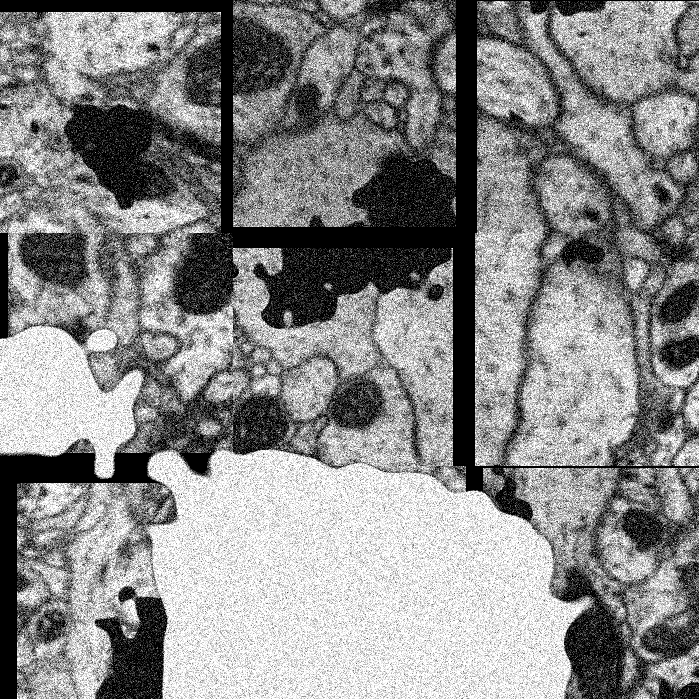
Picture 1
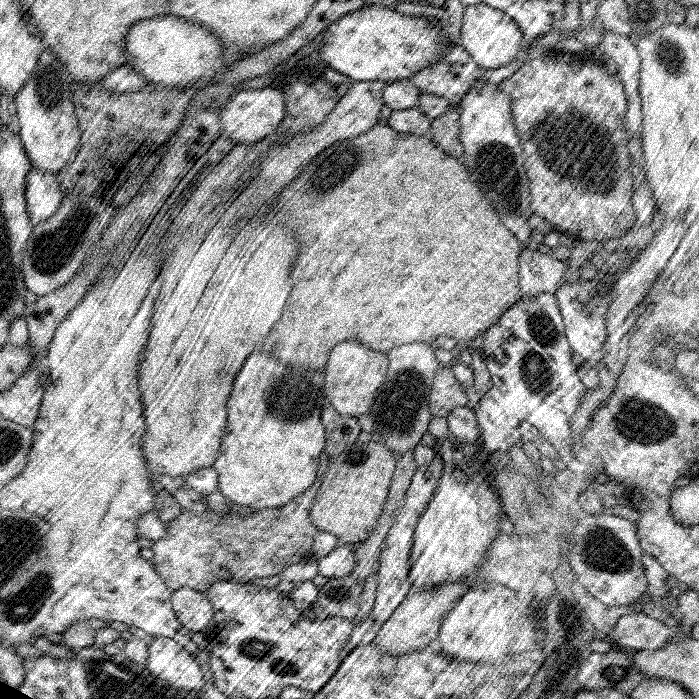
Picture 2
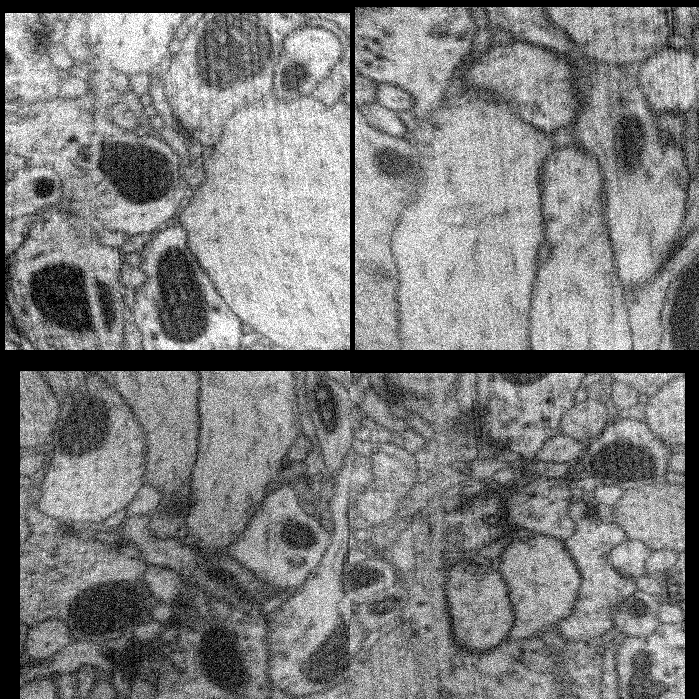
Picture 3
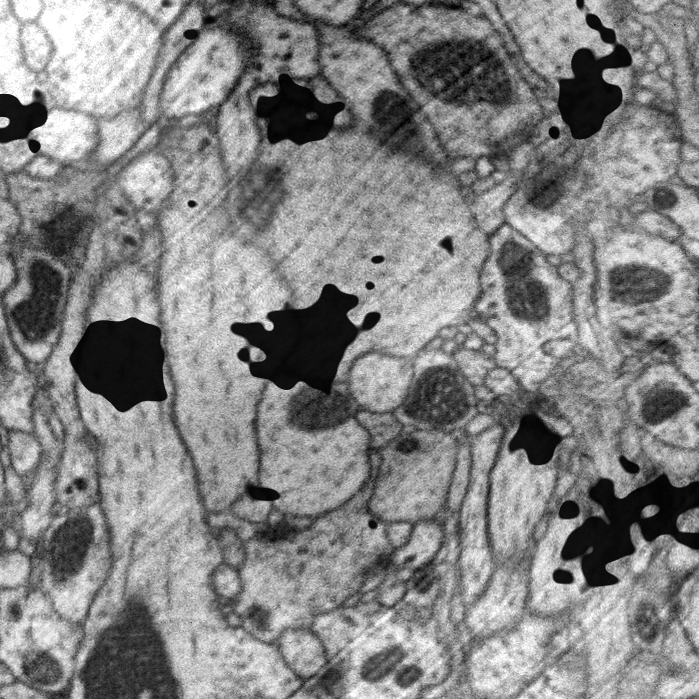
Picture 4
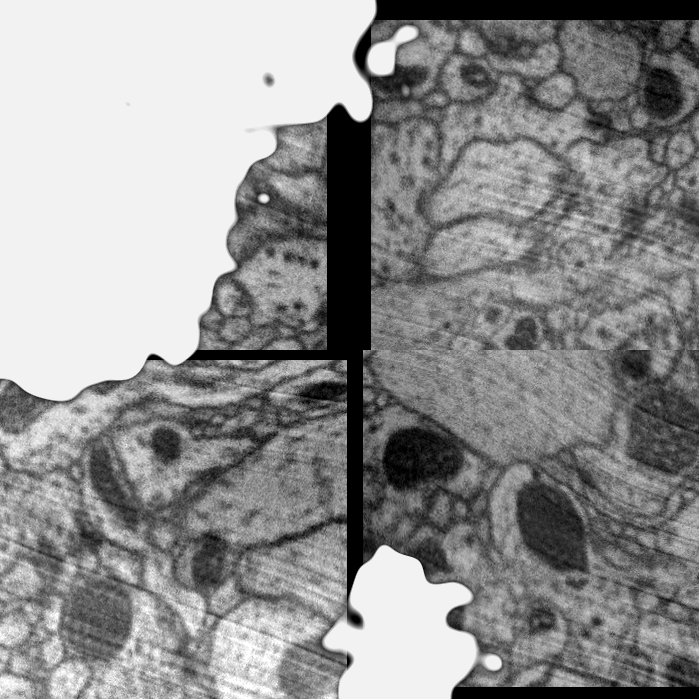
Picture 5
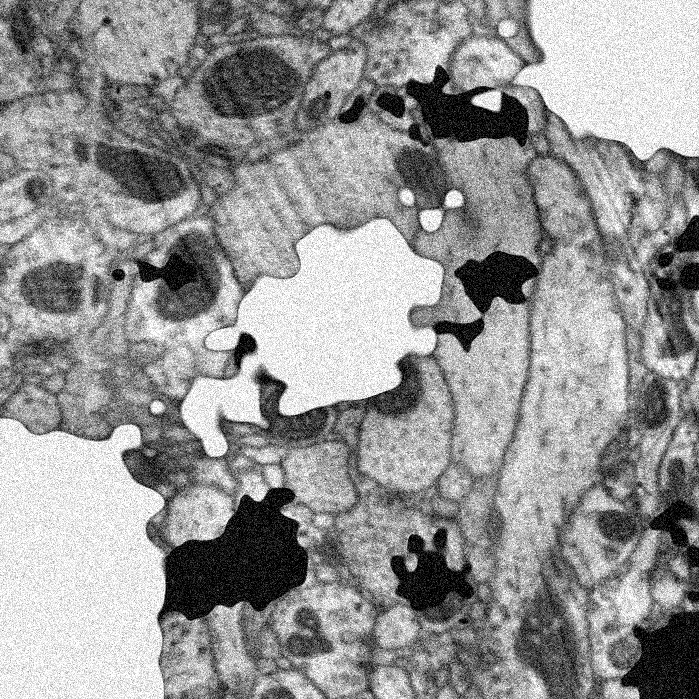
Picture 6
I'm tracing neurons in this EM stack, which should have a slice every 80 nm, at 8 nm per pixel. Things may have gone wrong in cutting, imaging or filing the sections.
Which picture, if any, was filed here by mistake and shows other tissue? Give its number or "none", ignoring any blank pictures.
none

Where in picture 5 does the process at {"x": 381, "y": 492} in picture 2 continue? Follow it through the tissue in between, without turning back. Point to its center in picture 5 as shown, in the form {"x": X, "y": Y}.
{"x": 606, "y": 61}

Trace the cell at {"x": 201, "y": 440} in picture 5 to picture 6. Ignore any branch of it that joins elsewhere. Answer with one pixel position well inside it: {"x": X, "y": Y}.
{"x": 600, "y": 537}

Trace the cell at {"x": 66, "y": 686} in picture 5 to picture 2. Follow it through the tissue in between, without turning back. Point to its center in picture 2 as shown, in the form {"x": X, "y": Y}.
{"x": 193, "y": 612}

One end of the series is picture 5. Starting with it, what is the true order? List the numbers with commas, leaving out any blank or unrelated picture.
5, 3, 6, 1, 4, 2

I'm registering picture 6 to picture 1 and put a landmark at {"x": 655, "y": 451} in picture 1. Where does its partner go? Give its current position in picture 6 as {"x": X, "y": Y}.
{"x": 644, "y": 450}

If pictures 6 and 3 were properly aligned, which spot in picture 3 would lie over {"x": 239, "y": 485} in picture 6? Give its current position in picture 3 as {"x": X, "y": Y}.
{"x": 571, "y": 527}

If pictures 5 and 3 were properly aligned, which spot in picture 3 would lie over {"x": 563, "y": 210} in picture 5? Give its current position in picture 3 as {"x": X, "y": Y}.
{"x": 503, "y": 544}

